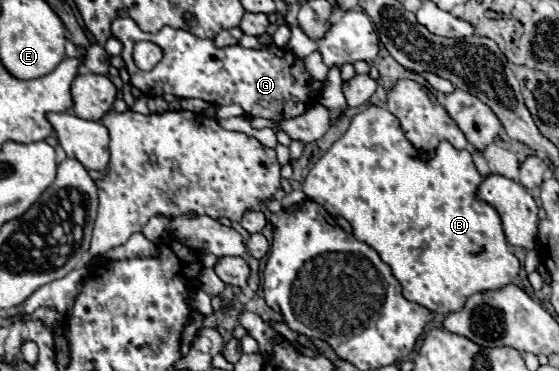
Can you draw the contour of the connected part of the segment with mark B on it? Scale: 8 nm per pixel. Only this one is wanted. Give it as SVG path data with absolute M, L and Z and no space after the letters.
M370 104L352 118L344 136L314 164L302 184L302 192L330 214L340 214L350 222L352 234L372 246L392 268L406 300L418 302L432 312L448 314L460 310L464 300L476 292L496 290L514 282L520 262L506 242L498 212L476 198L482 174L476 170L470 152L440 142L428 160L422 160L420 154L422 150L404 138L396 116Z

